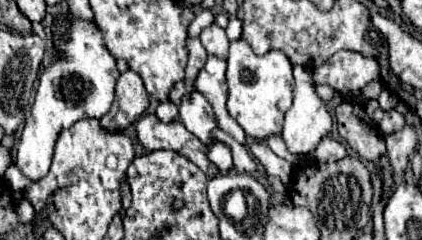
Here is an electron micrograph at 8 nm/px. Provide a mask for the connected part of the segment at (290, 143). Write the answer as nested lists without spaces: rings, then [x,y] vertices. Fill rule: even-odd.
[[[293,65],[293,75],[295,75],[295,99],[291,109],[285,113],[285,123],[281,131],[281,139],[287,145],[287,151],[293,155],[307,155],[315,151],[319,141],[331,131],[333,117],[327,111],[327,105],[323,99],[315,95],[315,83],[313,83],[313,73],[307,67]]]

